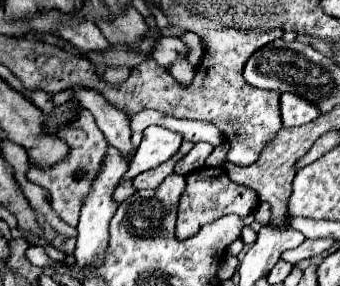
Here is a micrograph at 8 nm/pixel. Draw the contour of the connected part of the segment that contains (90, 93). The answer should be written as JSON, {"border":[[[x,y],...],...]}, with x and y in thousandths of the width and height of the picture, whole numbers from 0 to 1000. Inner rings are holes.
{"border":[[[215,301],[215,343],[256,385],[268,385],[285,441],[309,469],[315,497],[338,510],[344,524],[385,531],[385,455],[379,455],[379,413],[362,385],[338,378],[321,364],[297,322],[279,308],[250,308],[250,301]]]}

